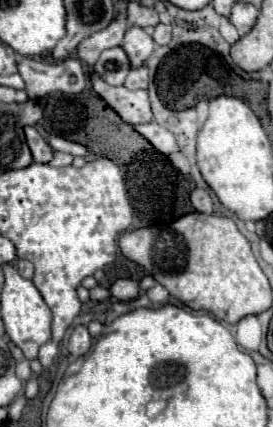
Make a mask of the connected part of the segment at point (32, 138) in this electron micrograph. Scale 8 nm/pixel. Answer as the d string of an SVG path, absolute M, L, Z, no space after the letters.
M27 126L25 132L27 132L25 136L27 136L27 144L29 144L29 148L31 148L33 160L35 160L35 162L51 162L53 150L51 150L51 146L43 140L43 136L41 136L35 128L31 128L31 126Z

